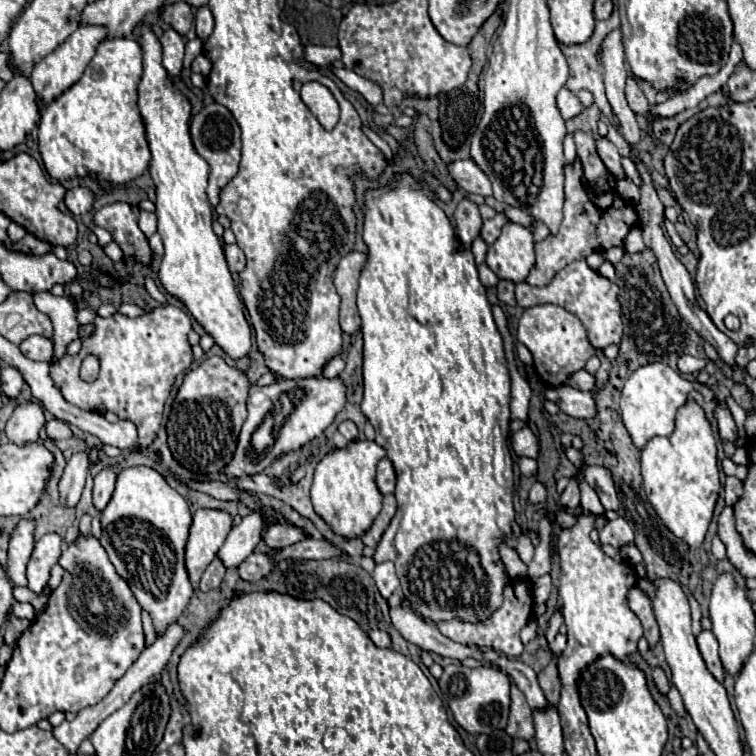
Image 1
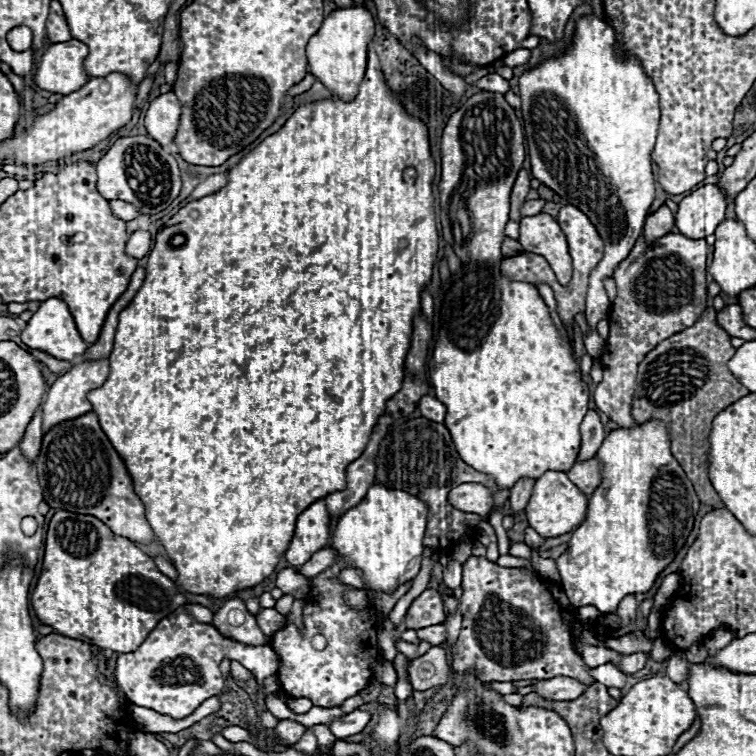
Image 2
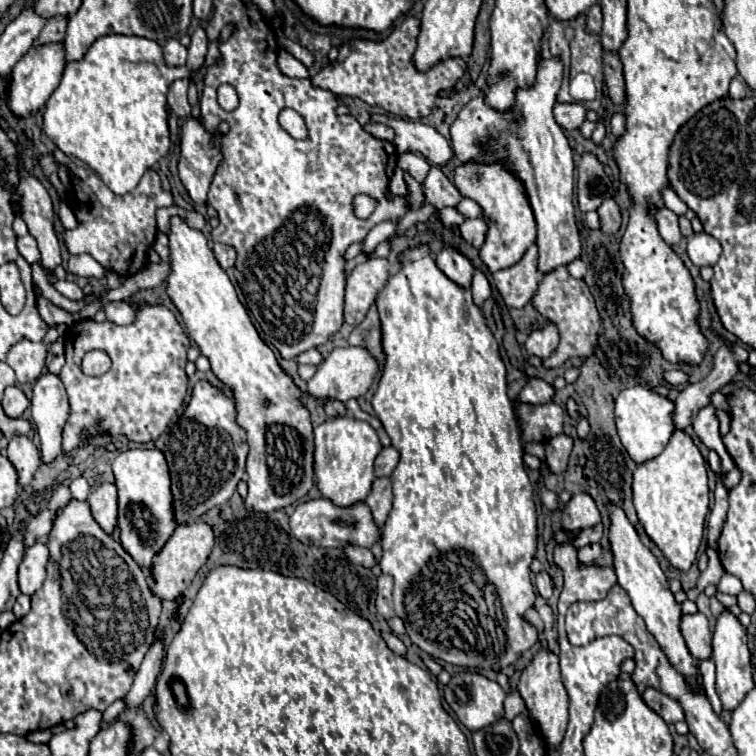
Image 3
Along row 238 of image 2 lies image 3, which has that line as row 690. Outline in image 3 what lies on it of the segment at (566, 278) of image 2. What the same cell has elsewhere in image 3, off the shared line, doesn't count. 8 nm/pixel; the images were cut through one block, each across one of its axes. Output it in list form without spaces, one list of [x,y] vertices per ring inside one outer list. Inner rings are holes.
[[[540,648],[534,654],[532,662],[522,670],[520,680],[518,680],[518,692],[520,692],[522,700],[526,702],[528,712],[538,722],[546,744],[558,746],[564,738],[566,724],[568,724],[568,694],[566,694],[566,688],[562,684],[558,656],[554,652],[550,652],[548,648]]]

